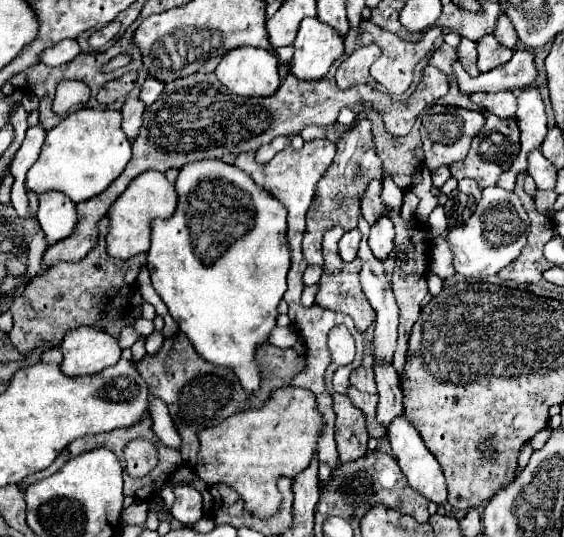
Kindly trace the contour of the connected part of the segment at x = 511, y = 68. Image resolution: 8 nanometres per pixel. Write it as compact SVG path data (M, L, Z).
M517 50L513 58L489 72L471 77L459 62L455 62L455 76L459 88L467 94L473 92L501 92L501 90L525 90L535 84L539 72L535 68L535 56L529 50Z

